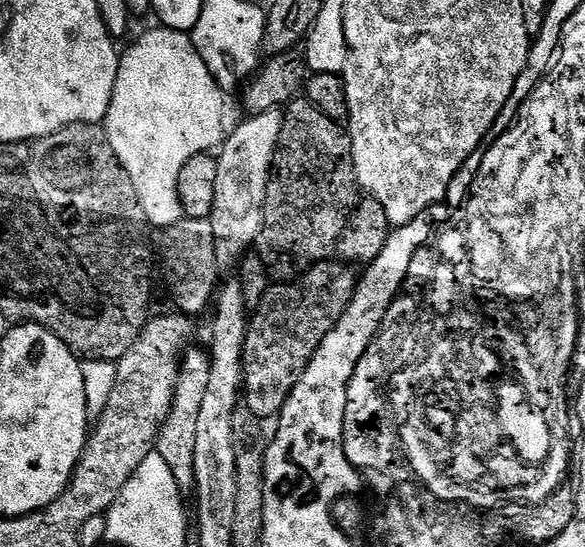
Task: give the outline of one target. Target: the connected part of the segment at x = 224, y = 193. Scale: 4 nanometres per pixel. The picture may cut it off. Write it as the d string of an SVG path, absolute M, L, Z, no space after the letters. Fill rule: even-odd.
M271 109L246 117L250 119L244 120L234 132L229 132L217 152L216 197L209 221L219 256L225 257L232 254L237 247L249 248L253 244L253 237L256 235L256 194L267 168L266 160L278 148L282 116L281 110Z

